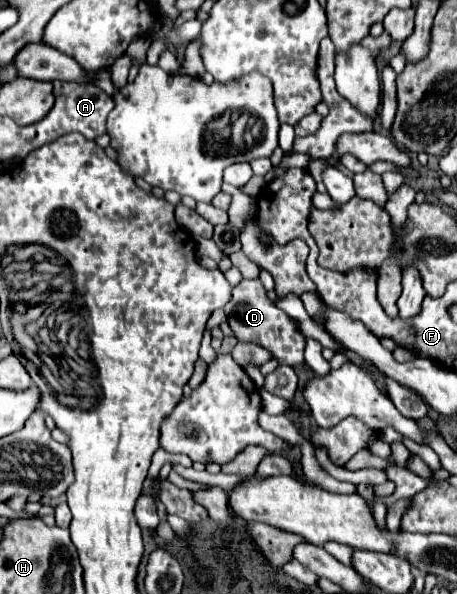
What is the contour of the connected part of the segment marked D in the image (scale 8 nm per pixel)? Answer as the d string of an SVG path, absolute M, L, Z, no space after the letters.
M243 279L237 287L233 287L233 297L231 301L223 307L227 313L227 321L235 333L235 337L239 341L255 341L259 345L263 345L265 349L269 349L273 353L273 357L279 359L279 365L303 365L303 349L305 349L305 339L303 335L293 329L291 319L273 305L273 301L265 295L265 287L261 285L259 279L247 281Z

